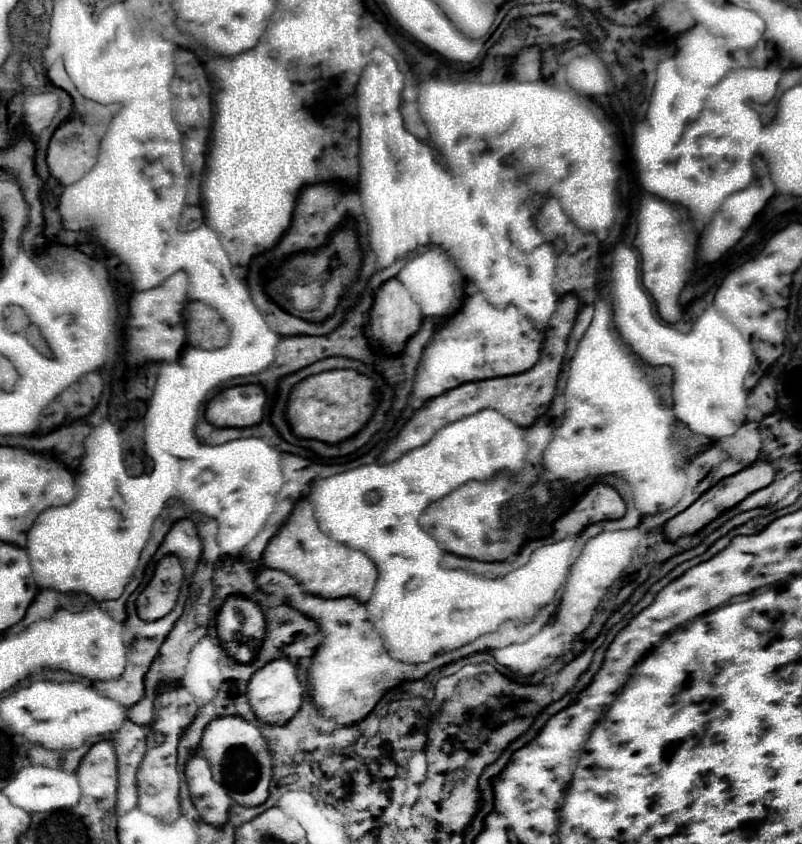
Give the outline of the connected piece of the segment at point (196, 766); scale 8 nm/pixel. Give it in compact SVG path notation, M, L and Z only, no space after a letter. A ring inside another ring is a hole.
M200 753L188 761L186 777L192 793L192 803L198 809L202 821L210 825L224 825L234 801L228 797L226 789L212 779L208 761L204 761Z

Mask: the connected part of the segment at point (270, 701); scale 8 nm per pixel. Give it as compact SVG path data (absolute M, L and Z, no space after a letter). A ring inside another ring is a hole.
M284 659L284 661L270 661L268 665L264 665L264 669L258 669L250 683L248 683L248 701L250 707L254 711L254 715L268 725L286 725L296 711L300 709L302 703L302 685L296 677L296 669L294 665Z

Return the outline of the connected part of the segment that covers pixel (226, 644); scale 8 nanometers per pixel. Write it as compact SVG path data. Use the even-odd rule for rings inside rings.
M228 597L218 613L218 639L226 653L242 665L254 661L264 639L264 615L246 597Z

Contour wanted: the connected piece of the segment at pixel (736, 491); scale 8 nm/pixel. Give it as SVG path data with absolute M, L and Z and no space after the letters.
M756 461L754 465L738 471L736 475L722 479L718 485L714 485L712 489L708 489L698 501L694 501L686 511L678 513L676 517L672 517L672 519L664 525L664 535L666 535L666 539L668 539L668 541L678 541L680 537L698 533L698 531L704 529L710 521L714 521L718 515L722 515L726 509L732 509L734 505L738 505L740 501L744 501L744 499L746 499L748 495L752 495L754 491L768 487L772 481L774 481L774 469L772 469L772 465L768 465L768 461Z

